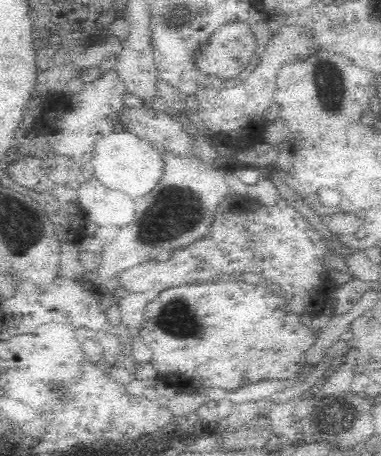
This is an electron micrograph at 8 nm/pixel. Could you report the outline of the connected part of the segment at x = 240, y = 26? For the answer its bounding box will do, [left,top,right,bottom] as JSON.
[195,22,256,80]

